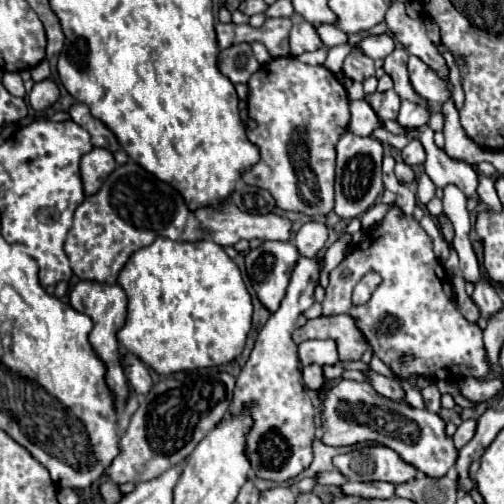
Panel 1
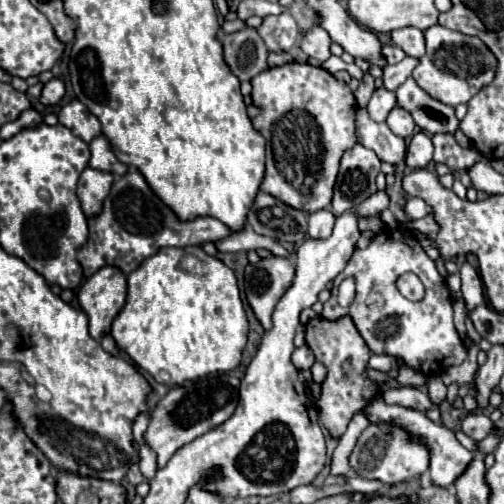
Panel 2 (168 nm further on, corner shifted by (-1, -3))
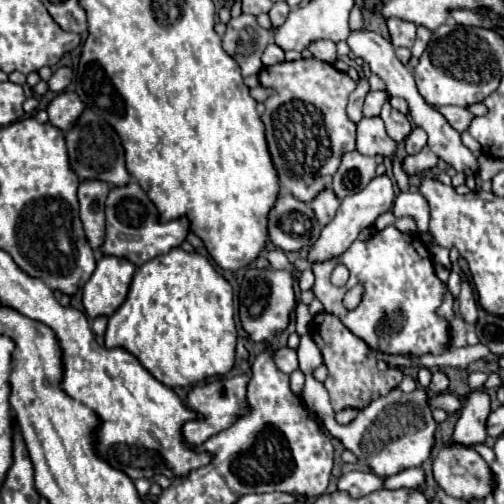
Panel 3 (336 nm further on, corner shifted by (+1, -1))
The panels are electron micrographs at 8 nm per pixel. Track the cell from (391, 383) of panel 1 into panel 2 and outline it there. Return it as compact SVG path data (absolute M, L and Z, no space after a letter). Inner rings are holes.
M400 386L400 388L386 390L382 394L382 398L384 398L386 404L396 404L396 406L404 406L404 408L420 410L420 412L426 412L430 408L438 408L436 404L430 402L426 392L422 392L418 388L412 388L412 386Z

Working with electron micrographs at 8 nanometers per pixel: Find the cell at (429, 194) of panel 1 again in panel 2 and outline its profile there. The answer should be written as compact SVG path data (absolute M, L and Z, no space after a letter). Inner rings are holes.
M406 196L406 204L404 204L404 214L408 218L424 218L432 212L432 208L422 200L422 198L414 198L414 196Z

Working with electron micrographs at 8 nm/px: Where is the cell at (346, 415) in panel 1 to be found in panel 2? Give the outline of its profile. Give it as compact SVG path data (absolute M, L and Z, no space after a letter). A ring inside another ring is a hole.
M378 396L374 400L370 400L370 404L364 408L366 416L370 422L396 422L400 424L404 430L408 430L410 434L414 436L420 436L428 450L430 450L430 476L432 476L432 482L436 486L442 486L442 488L448 488L450 484L454 484L454 480L458 476L462 476L462 472L466 470L466 464L470 464L470 460L474 458L472 452L468 452L454 436L452 430L448 430L446 426L442 424L434 424L432 420L428 420L428 416L424 412L418 412L418 410L410 410L410 408L402 408L402 406L386 406L386 402Z

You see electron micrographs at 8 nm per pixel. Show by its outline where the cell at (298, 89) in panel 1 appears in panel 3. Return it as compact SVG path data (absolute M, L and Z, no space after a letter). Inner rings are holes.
M304 58L266 66L260 70L258 78L264 88L274 92L264 102L266 110L262 122L266 126L266 142L280 188L302 202L312 202L332 184L342 154L356 148L356 124L346 114L348 96L356 88L356 82L328 62ZM292 102L302 102L304 108L310 110L278 110Z

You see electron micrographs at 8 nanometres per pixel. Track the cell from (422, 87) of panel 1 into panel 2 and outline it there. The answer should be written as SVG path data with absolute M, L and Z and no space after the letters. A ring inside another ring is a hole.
M440 24L428 28L424 36L426 36L426 56L420 58L420 64L414 68L412 78L432 98L448 106L466 104L474 94L478 94L486 84L494 80L498 60L490 52L490 48L482 44L480 38L442 28Z

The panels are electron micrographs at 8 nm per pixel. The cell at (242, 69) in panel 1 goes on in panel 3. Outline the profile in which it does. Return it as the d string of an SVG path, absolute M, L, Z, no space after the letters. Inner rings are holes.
M240 14L228 22L222 38L224 50L240 66L242 76L254 76L262 70L262 52L272 42L272 32L258 26L256 16Z

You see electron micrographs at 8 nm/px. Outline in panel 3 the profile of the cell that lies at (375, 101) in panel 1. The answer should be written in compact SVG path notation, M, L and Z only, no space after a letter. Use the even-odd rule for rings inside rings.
M384 90L382 92L368 92L366 102L364 102L364 116L378 116L386 100L388 100L388 94Z

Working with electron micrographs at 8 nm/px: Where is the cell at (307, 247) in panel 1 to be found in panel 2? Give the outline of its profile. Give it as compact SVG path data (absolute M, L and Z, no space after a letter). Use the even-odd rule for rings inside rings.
M324 208L324 210L318 210L318 212L310 212L310 226L308 226L310 238L330 236L334 222L336 222L336 216L332 214L332 210Z

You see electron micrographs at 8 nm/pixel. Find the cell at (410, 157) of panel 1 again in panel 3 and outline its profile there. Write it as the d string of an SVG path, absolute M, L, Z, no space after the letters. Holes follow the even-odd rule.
M414 128L414 130L410 132L410 136L404 140L406 154L408 154L408 156L418 154L418 152L426 146L426 140L428 140L428 136L424 134L424 130L422 130L422 128Z

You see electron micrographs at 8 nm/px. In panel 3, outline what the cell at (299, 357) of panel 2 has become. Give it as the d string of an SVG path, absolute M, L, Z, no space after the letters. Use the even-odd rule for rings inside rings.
M288 346L276 350L274 362L276 362L276 366L278 366L282 372L292 374L292 372L298 368L298 356L296 356L296 350L292 350L292 348L288 348Z

